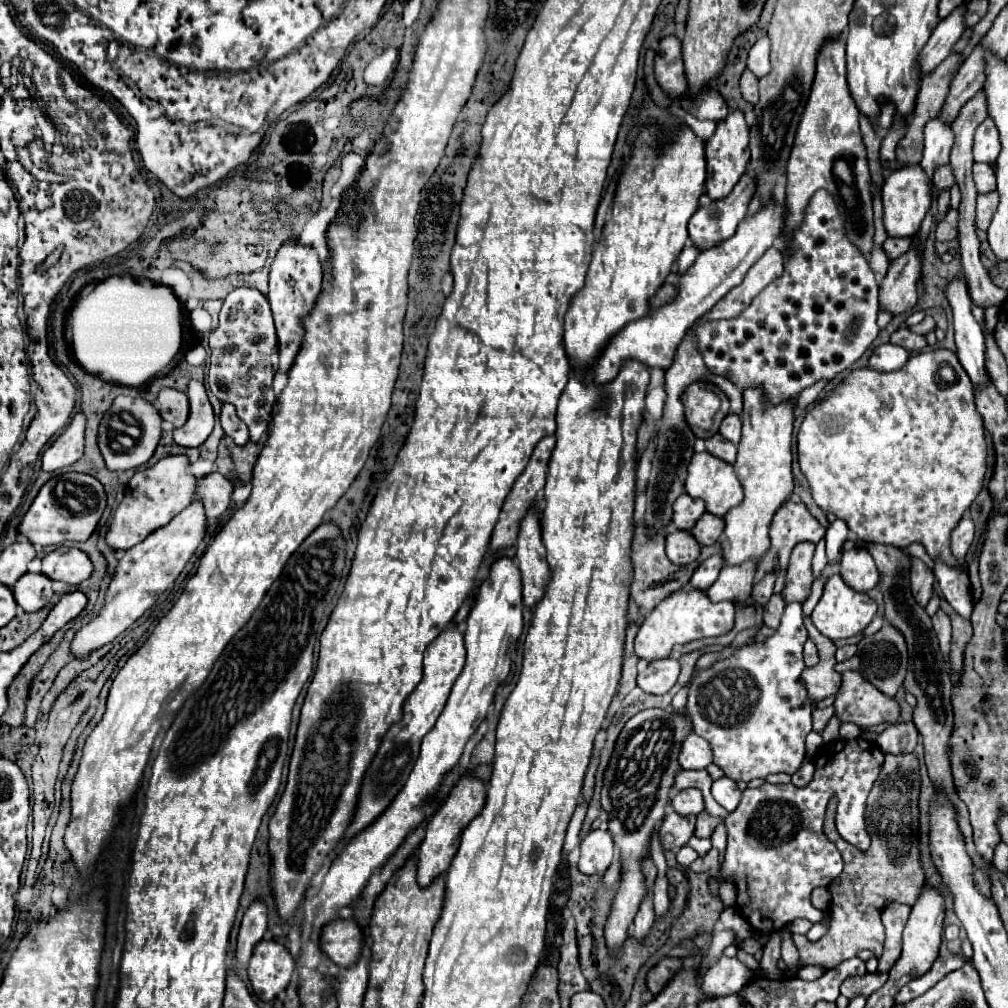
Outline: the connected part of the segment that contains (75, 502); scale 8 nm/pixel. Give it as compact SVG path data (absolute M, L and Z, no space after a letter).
M63 473L49 479L41 487L29 511L21 519L17 531L19 535L27 537L29 543L41 547L61 545L65 541L87 541L101 519L105 503L107 495L95 477L89 477L85 473Z

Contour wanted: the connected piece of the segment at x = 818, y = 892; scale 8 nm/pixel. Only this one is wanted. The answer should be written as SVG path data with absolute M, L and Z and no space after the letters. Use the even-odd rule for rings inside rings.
M815 889L811 893L811 903L815 905L817 909L827 909L829 907L829 901L831 901L831 897L829 897L829 893L827 893L827 889Z

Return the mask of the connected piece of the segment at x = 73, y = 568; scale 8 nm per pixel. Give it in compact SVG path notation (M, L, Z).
M61 545L43 557L41 573L53 581L79 585L93 573L93 565L89 557L77 547Z

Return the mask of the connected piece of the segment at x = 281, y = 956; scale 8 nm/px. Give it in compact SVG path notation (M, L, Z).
M259 941L249 961L249 981L261 1001L271 1001L283 993L295 971L295 959L277 941Z

